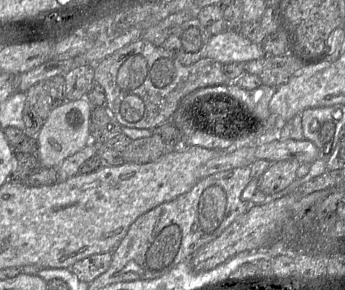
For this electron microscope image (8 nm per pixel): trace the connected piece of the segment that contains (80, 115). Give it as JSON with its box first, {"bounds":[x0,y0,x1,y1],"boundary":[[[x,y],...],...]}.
{"bounds":[36,98,92,167],"boundary":[[[86,98],[65,101],[51,110],[36,137],[39,148],[39,160],[42,167],[58,167],[64,159],[91,143],[91,111],[92,106]]]}

